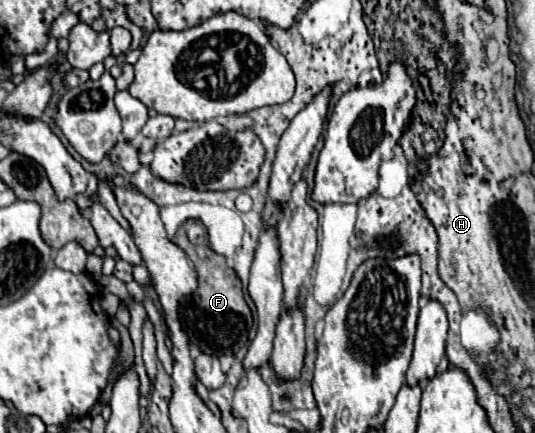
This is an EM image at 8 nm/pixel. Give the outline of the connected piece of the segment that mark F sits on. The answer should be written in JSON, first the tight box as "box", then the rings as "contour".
{"box":[171,225,253,355],"contour":[[[183,225],[175,237],[171,239],[175,245],[179,245],[187,257],[193,261],[195,269],[199,269],[199,287],[195,293],[183,297],[179,301],[179,323],[185,329],[185,333],[189,335],[189,345],[197,347],[201,353],[207,355],[235,355],[241,347],[245,347],[247,339],[249,339],[249,331],[253,327],[253,317],[251,317],[251,309],[247,307],[245,299],[243,299],[243,289],[241,289],[241,281],[235,275],[235,271],[231,267],[225,269],[225,257],[217,255],[211,251],[207,239],[203,239],[199,245],[191,243],[187,237],[187,227]]]}

